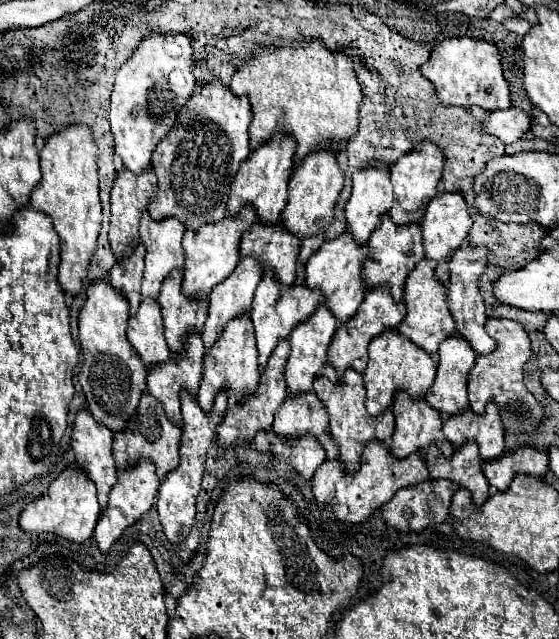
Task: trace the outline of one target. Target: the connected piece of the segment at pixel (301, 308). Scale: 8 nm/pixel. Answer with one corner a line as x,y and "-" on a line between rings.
262,274
262,280
260,280
254,300
252,300
252,312
250,312
254,330
256,330
260,366
264,366
268,362
268,356
276,348
278,340
288,338
292,328
296,324
304,322
316,310
316,306
320,302
322,302
320,294
316,294
316,290
308,290
306,286
292,286
292,290
288,290
288,294
280,294
280,286
276,286
276,278
272,278
272,274

